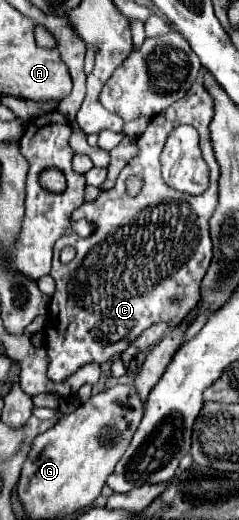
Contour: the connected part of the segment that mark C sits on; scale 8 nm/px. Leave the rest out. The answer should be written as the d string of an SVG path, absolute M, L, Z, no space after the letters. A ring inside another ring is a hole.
M199 77L182 100L178 100L176 104L172 104L172 108L166 108L164 112L152 118L146 132L138 138L138 154L124 166L114 188L102 192L94 202L84 202L80 208L74 210L72 220L86 218L88 222L94 224L94 232L88 238L64 236L54 246L54 260L52 260L52 272L50 272L50 276L56 282L56 292L52 294L52 300L50 300L50 320L54 322L48 322L44 330L46 346L48 346L46 350L50 356L50 366L48 366L50 380L62 382L70 374L74 374L80 366L92 360L100 364L122 354L130 346L130 342L136 340L152 324L166 322L170 328L176 328L186 318L186 314L192 308L196 308L200 300L200 292L198 292L200 282L212 258L208 220L218 204L218 198L216 198L218 164L210 150L210 134L208 134L208 124L213 115L213 100L206 92L202 78ZM180 124L190 124L198 130L200 150L210 168L210 186L206 192L196 194L196 196L168 188L168 184L160 176L158 152L164 146L166 134ZM130 176L142 178L142 190L136 196L130 196L126 190L126 180ZM66 246L72 246L76 250L76 256L70 264L60 262L60 252Z

